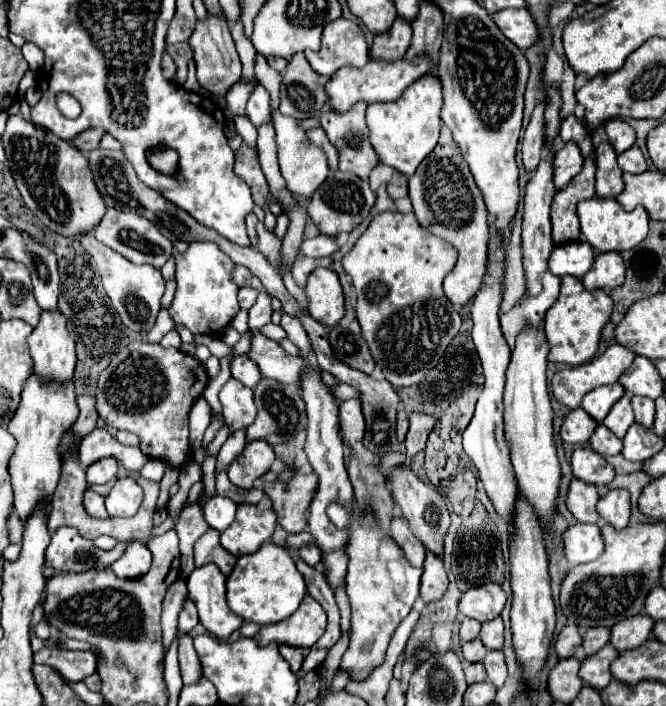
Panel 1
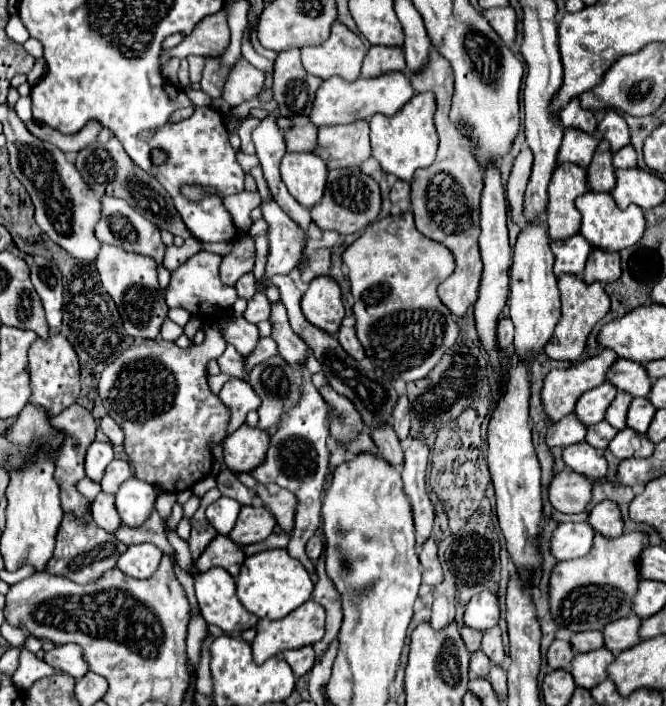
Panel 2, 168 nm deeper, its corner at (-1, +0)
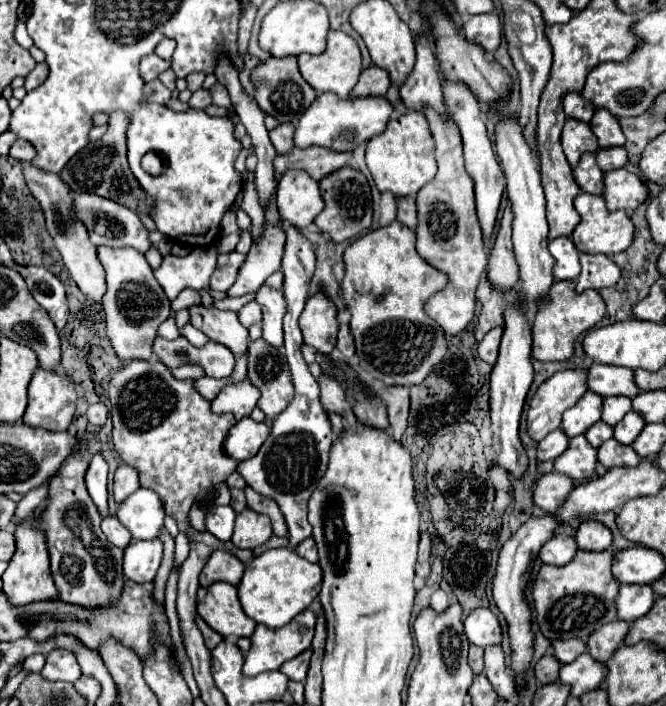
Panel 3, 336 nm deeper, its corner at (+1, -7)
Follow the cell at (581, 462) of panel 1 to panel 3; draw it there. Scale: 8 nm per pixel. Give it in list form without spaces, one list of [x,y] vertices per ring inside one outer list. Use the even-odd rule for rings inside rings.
[[[586,436],[570,438],[568,448],[554,460],[554,470],[570,476],[576,482],[586,482],[594,476],[596,450],[588,444]]]

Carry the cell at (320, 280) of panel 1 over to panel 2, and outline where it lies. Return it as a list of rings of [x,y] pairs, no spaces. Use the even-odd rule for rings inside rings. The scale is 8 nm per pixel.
[[[316,277],[302,297],[302,311],[312,325],[336,333],[344,317],[340,285],[332,277]]]

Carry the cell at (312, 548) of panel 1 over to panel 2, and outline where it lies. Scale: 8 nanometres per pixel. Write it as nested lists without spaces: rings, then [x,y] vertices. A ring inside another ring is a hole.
[[[314,535],[314,537],[310,537],[310,541],[306,543],[306,555],[308,555],[312,561],[316,561],[316,559],[320,557],[320,553],[322,553],[322,541],[320,541],[318,535]]]

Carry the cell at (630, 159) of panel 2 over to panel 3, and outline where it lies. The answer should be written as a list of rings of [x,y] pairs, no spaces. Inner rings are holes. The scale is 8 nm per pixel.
[[[612,146],[612,148],[598,148],[596,150],[596,162],[602,172],[616,170],[626,164],[626,150],[622,146]]]

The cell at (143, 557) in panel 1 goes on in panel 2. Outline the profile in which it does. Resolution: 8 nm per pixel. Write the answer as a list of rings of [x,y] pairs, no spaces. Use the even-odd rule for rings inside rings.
[[[140,543],[140,545],[130,545],[126,553],[120,555],[116,567],[130,575],[130,577],[136,577],[136,579],[146,579],[150,577],[158,563],[160,563],[160,557],[162,557],[162,551],[152,545],[152,543]]]

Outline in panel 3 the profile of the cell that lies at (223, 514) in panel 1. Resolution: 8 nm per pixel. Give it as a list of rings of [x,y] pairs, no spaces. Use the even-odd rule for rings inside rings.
[[[214,506],[206,514],[206,530],[214,534],[218,540],[226,542],[232,536],[234,520],[236,520],[236,512],[230,506]]]

